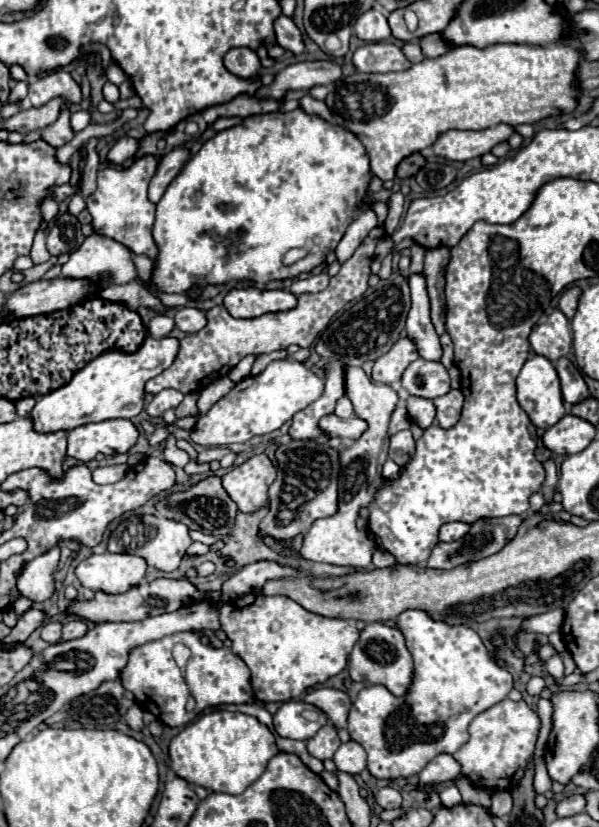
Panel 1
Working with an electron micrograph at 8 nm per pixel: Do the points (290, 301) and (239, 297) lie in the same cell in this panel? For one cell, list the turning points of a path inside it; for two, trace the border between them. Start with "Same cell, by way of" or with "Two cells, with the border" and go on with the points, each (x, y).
Same cell, by way of (258, 300), (239, 295)

